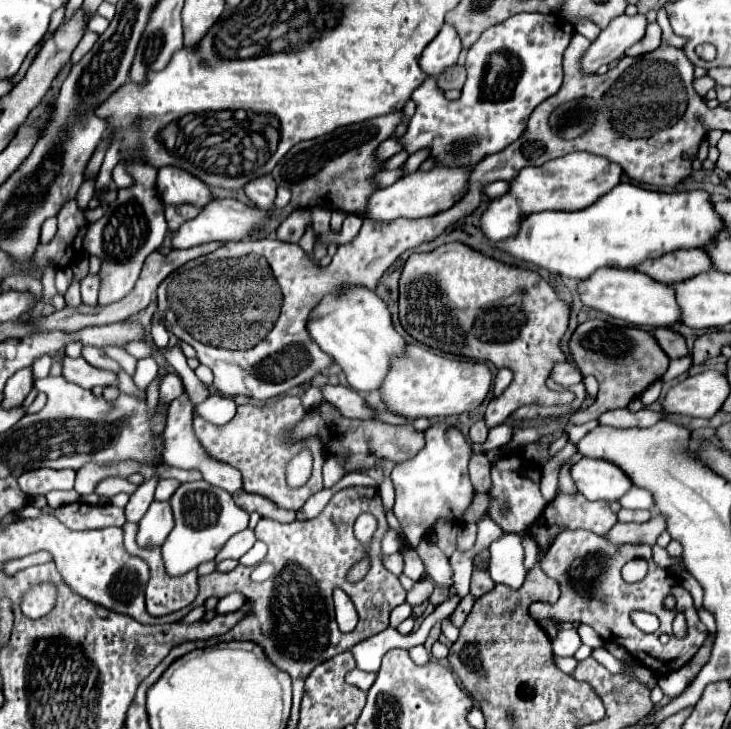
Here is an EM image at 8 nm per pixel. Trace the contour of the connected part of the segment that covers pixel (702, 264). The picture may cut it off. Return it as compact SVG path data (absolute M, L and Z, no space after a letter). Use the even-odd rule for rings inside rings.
M700 248L696 250L674 250L672 254L664 254L664 258L642 262L636 266L638 272L648 274L652 280L662 284L674 284L686 278L692 278L700 272L706 272L712 268L712 262L708 254Z

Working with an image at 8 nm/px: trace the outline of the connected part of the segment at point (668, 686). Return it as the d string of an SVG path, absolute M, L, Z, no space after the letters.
M706 638L706 642L702 644L702 648L696 652L696 656L694 656L686 666L682 666L680 670L676 670L676 672L672 672L672 674L660 676L658 686L664 690L664 694L668 694L668 696L680 696L680 694L686 690L686 686L690 684L690 680L692 680L692 678L700 672L700 668L708 662L710 646L712 646L710 640L712 640L712 638Z

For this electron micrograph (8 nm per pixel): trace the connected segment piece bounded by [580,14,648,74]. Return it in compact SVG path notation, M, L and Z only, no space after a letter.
M618 16L614 18L590 48L580 58L580 70L584 74L596 72L604 64L612 64L624 56L624 50L636 44L646 32L646 16Z

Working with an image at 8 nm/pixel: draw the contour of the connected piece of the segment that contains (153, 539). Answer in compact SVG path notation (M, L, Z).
M154 500L150 504L150 510L144 514L144 518L140 520L138 526L140 526L140 530L138 530L138 544L142 548L162 546L164 540L168 538L168 532L174 528L170 502Z

